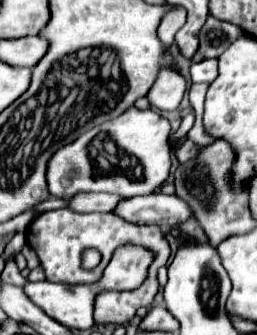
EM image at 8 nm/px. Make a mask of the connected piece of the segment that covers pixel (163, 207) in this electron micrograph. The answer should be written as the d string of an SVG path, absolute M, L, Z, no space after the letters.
M163 193L121 199L113 209L113 213L121 215L121 219L129 223L159 225L163 229L187 221L193 215L189 211L189 205L185 205L177 195L163 195Z

